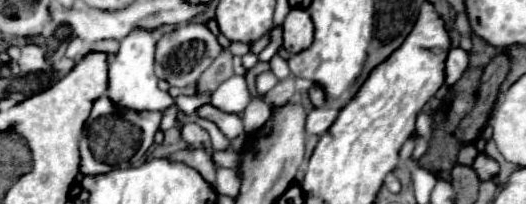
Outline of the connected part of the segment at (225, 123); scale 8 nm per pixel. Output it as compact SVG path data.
M209 103L199 109L199 117L213 121L223 131L223 135L229 137L229 139L233 139L233 137L237 137L237 135L243 133L243 121L241 121L239 115L235 115L235 113L223 113L223 111L215 109Z

